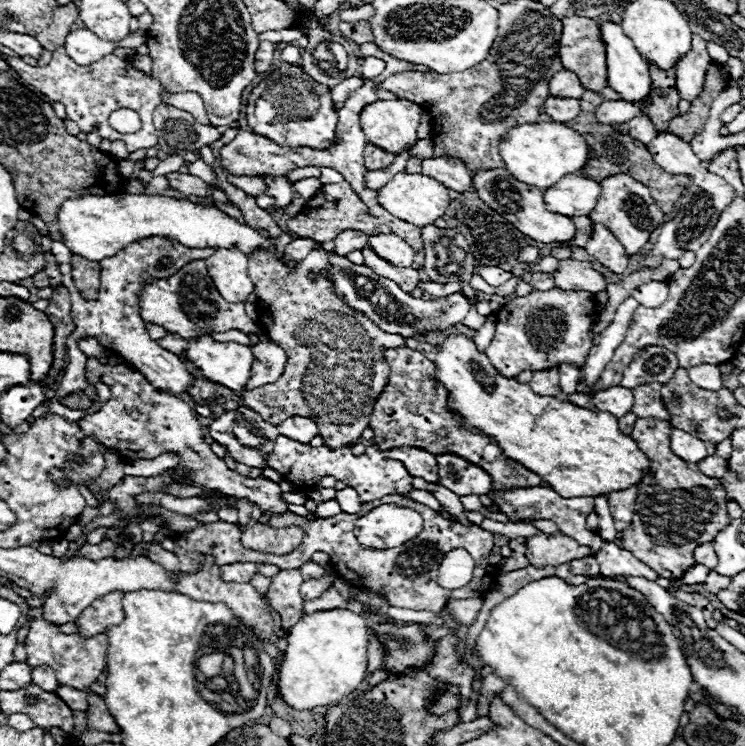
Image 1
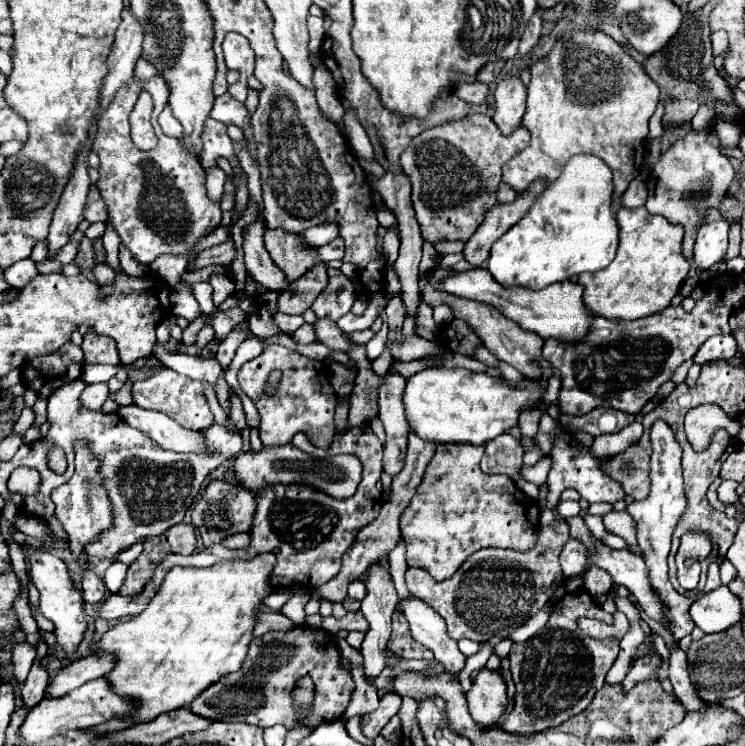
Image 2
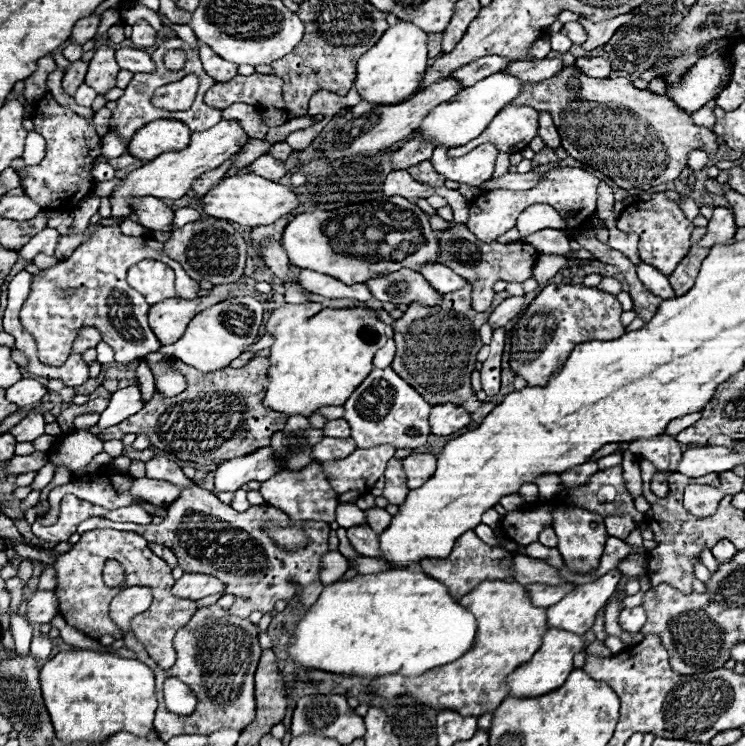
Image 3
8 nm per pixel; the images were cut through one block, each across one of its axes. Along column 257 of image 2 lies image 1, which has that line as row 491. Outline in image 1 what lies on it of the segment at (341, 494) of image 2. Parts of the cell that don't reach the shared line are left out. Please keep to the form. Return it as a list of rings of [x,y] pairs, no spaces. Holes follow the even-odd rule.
[[[438,454],[438,474],[440,474],[440,486],[448,488],[450,492],[464,496],[464,494],[476,494],[486,496],[492,492],[492,478],[480,468],[464,458],[458,458],[454,454]]]

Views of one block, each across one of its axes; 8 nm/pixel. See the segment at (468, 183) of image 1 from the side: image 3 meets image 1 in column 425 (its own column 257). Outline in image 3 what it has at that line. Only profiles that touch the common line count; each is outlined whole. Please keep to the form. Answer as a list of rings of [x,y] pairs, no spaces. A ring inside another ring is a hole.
[[[266,154],[266,156],[260,156],[258,160],[254,160],[252,164],[250,164],[250,168],[252,168],[252,172],[254,174],[258,174],[258,176],[262,176],[262,178],[268,178],[268,180],[280,180],[280,178],[284,178],[286,176],[286,164],[284,162],[280,162],[278,158],[272,158],[270,154]]]

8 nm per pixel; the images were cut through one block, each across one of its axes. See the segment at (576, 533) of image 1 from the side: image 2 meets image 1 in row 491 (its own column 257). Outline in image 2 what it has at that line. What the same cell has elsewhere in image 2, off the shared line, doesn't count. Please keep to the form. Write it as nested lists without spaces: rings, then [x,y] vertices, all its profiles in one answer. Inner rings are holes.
[[[350,398],[338,400],[336,414],[334,414],[336,434],[328,448],[316,448],[304,434],[296,434],[292,442],[300,450],[310,454],[358,456],[364,466],[364,472],[356,494],[348,500],[334,500],[334,498],[326,498],[320,492],[314,492],[314,488],[306,488],[298,484],[292,484],[292,486],[278,484],[278,486],[266,488],[258,492],[258,508],[254,516],[254,528],[250,532],[252,544],[246,550],[228,550],[220,544],[208,546],[202,550],[202,566],[212,566],[228,558],[252,558],[256,554],[272,552],[274,548],[280,548],[280,552],[276,554],[278,562],[272,572],[274,588],[282,588],[292,582],[308,584],[310,580],[312,580],[312,588],[318,588],[320,584],[328,582],[338,574],[342,554],[350,548],[356,534],[378,516],[378,510],[382,506],[382,490],[378,488],[380,474],[382,474],[382,442],[378,440],[378,436],[374,436],[370,424],[348,428],[348,412],[350,412]]]

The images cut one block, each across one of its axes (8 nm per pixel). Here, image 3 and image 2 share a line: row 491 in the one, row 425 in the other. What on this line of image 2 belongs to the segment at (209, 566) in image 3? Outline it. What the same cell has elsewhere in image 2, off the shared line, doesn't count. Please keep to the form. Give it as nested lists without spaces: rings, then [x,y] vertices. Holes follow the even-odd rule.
[[[160,370],[152,378],[134,382],[132,398],[140,408],[146,410],[158,410],[170,418],[174,418],[180,426],[192,428],[192,430],[204,430],[212,424],[212,412],[204,400],[202,384],[198,380],[192,380],[188,376],[182,376],[174,370]]]

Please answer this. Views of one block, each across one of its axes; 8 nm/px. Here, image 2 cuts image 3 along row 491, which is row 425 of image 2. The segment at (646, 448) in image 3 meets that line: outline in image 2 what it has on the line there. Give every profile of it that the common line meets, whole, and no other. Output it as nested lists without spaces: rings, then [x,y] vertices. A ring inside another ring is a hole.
[[[663,420],[654,422],[650,429],[650,440],[652,445],[652,455],[650,459],[650,496],[634,502],[630,506],[626,506],[626,512],[632,516],[632,520],[636,522],[636,536],[638,536],[638,546],[646,558],[648,570],[650,570],[650,584],[654,590],[660,592],[660,596],[666,600],[666,604],[670,606],[670,622],[672,622],[672,634],[676,640],[684,638],[686,634],[690,634],[694,630],[694,622],[690,618],[690,604],[698,598],[698,596],[680,596],[670,580],[668,580],[668,552],[670,552],[670,538],[672,532],[680,520],[680,516],[684,514],[686,508],[686,498],[684,498],[684,490],[682,490],[682,468],[680,468],[680,458],[682,458],[682,448],[676,442],[670,426]]]

